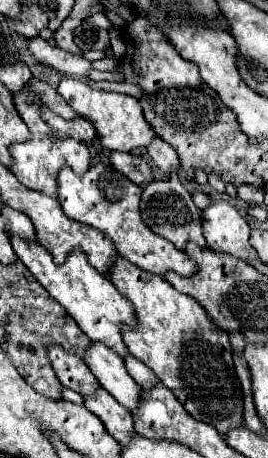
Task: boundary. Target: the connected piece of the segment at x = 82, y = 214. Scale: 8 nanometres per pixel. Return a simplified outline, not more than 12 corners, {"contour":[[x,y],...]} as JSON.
{"contour":[[114,166],[58,172],[68,218],[100,230],[150,274],[194,274],[182,250],[144,226],[140,186]]}

